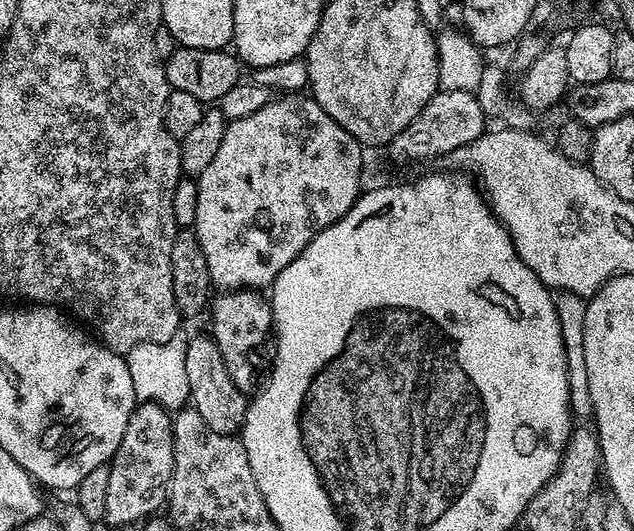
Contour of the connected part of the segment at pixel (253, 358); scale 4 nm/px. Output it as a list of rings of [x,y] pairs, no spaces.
[[[253,289],[222,291],[211,300],[208,306],[209,317],[209,332],[216,347],[220,347],[220,355],[224,359],[224,367],[228,367],[232,383],[236,383],[242,393],[253,394],[263,380],[264,371],[272,365],[272,338],[276,330],[269,300]]]

